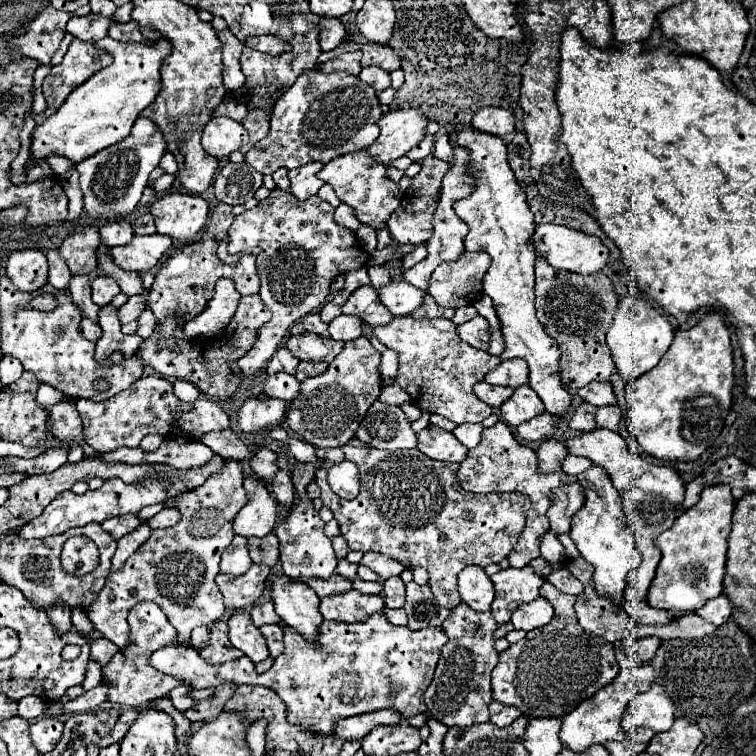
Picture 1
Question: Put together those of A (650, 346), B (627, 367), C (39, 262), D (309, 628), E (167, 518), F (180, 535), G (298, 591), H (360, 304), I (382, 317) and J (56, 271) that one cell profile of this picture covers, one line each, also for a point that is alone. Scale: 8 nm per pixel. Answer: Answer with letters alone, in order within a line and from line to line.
A B
C
D G
E
F
H I
J

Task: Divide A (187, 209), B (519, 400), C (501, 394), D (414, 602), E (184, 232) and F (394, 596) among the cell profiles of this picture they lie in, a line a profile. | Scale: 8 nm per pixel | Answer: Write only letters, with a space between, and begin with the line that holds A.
A E
B
C
D
F

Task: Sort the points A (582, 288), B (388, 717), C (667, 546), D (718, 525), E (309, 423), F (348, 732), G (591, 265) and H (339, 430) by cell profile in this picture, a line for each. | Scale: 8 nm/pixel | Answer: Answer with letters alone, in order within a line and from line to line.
A
B F
C D
E H
G

